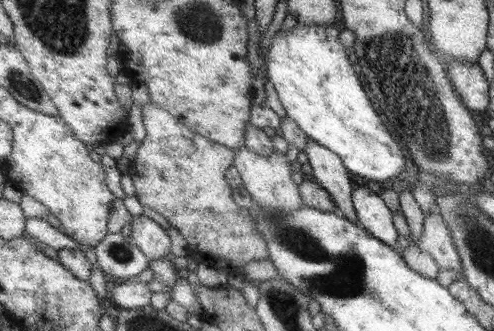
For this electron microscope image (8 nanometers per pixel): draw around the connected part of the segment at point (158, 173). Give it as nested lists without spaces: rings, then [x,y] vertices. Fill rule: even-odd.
[[[151,102],[142,106],[146,136],[139,144],[139,150],[128,172],[133,179],[136,197],[143,208],[146,206],[159,212],[183,235],[187,240],[188,254],[208,265],[221,267],[229,274],[242,273],[243,266],[253,260],[268,260],[268,243],[257,232],[252,212],[239,208],[231,200],[231,186],[225,180],[225,172],[233,164],[235,150],[193,132],[168,110],[161,110],[159,106]]]

